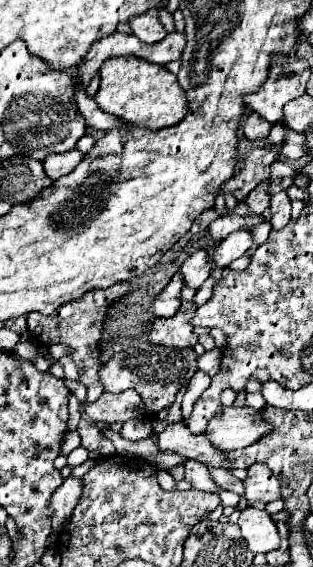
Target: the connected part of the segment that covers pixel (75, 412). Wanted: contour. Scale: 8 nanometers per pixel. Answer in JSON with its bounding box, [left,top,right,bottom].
[66,395,80,433]

